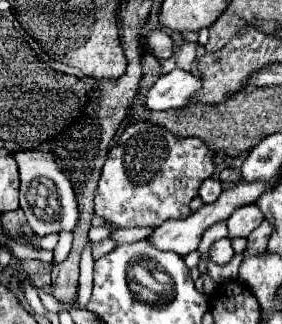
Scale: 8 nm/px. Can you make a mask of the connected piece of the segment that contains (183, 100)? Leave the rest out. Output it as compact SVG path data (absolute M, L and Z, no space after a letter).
M172 70L170 74L156 80L156 84L144 94L144 108L146 110L170 110L170 108L184 108L190 104L190 96L200 88L202 80L198 76Z

